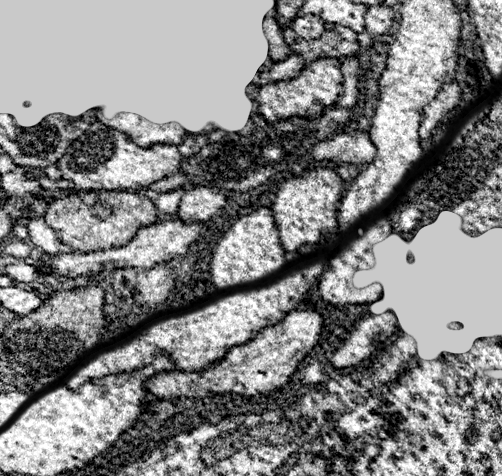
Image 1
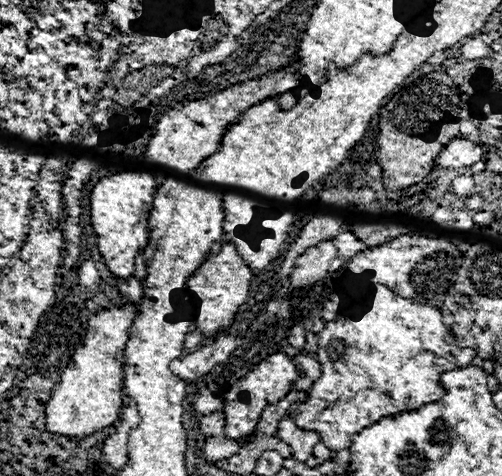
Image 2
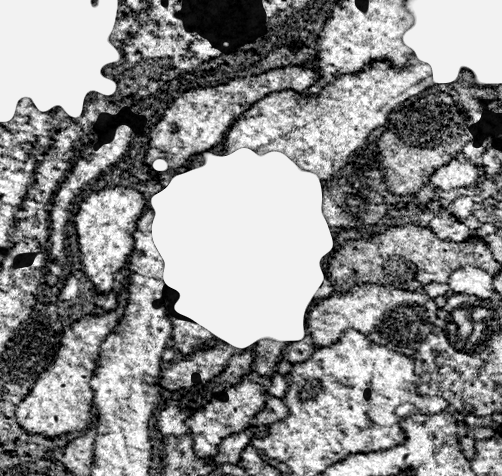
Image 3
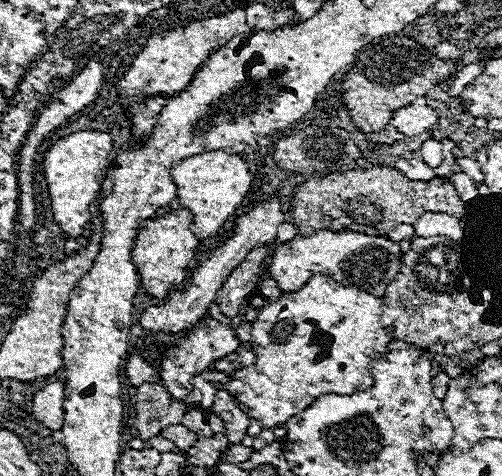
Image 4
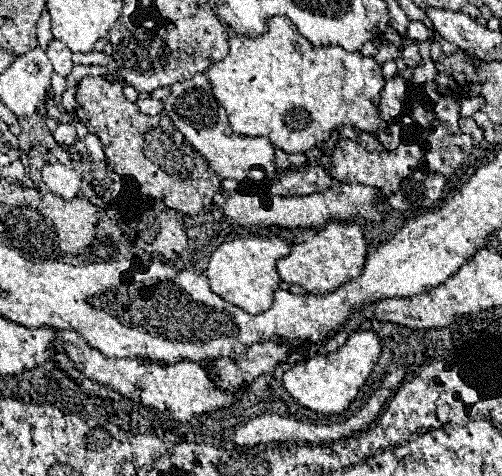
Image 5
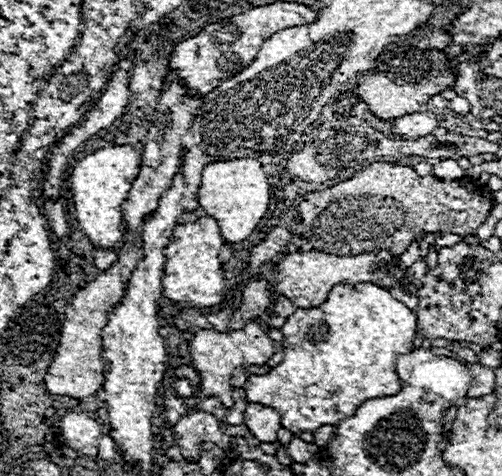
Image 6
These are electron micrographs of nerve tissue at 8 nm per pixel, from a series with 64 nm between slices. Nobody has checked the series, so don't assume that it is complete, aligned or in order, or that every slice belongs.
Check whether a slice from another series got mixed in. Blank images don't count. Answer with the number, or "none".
none

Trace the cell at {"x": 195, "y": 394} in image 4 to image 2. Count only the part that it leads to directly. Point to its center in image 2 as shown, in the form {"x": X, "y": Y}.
{"x": 273, "y": 414}

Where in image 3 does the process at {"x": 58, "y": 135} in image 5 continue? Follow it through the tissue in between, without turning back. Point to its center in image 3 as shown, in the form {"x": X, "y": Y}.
{"x": 463, "y": 206}

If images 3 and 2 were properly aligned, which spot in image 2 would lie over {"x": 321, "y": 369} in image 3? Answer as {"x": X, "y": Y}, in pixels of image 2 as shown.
{"x": 349, "y": 326}

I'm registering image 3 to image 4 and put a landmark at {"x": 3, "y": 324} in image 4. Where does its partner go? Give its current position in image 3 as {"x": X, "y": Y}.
{"x": 32, "y": 374}

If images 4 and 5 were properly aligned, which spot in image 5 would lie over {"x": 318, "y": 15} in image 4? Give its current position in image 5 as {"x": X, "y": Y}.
{"x": 51, "y": 317}

